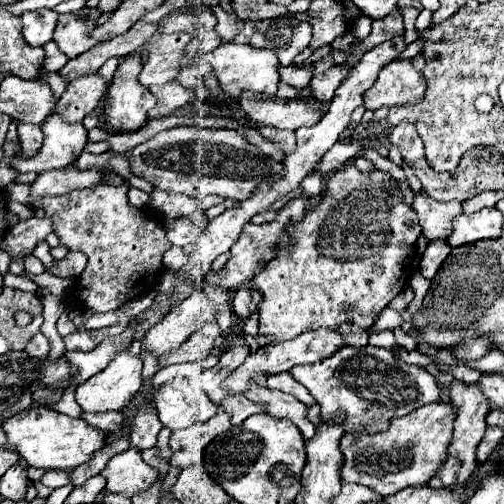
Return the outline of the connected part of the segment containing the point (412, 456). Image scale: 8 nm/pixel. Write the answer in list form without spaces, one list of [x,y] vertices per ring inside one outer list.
[[[429,403],[405,417],[393,419],[387,431],[377,435],[343,435],[341,437],[341,479],[363,483],[375,493],[387,497],[405,487],[423,487],[447,459],[455,409],[451,403]]]

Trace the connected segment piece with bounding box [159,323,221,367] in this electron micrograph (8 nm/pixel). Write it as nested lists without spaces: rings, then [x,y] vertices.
[[[207,323],[203,329],[195,331],[193,335],[189,335],[189,339],[183,343],[181,349],[171,351],[165,359],[159,359],[159,367],[167,367],[173,363],[187,363],[187,361],[199,361],[205,359],[211,349],[213,349],[213,341],[221,335],[221,329],[217,323]]]

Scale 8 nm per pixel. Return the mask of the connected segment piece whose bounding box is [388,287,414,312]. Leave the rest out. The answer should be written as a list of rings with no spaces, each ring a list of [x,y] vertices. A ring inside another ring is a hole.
[[[407,287],[389,303],[388,307],[401,312],[407,308],[407,306],[413,300],[413,298],[414,298],[413,290],[410,287]]]

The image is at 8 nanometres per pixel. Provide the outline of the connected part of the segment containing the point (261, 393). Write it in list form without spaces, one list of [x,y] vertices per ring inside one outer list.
[[[257,385],[247,391],[247,399],[251,399],[253,403],[259,403],[259,405],[265,405],[265,411],[275,417],[279,415],[279,417],[291,419],[299,427],[299,431],[305,439],[311,439],[317,431],[317,427],[307,419],[307,405],[297,401],[293,395],[287,395],[281,391],[271,391],[267,387]]]

